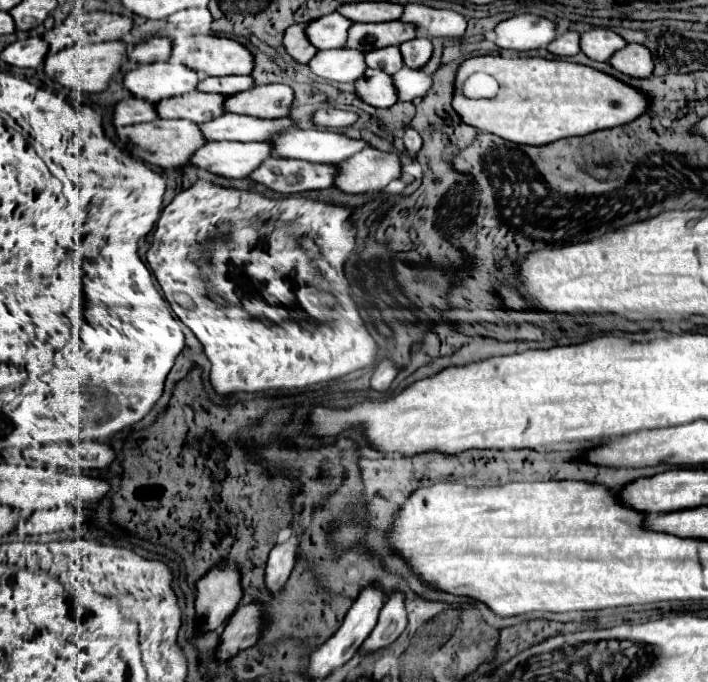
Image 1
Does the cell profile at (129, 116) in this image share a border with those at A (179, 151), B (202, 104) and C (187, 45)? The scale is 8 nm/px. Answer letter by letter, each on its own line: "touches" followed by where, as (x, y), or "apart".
A: touches (138, 123)
B: touches (156, 111)
C: apart

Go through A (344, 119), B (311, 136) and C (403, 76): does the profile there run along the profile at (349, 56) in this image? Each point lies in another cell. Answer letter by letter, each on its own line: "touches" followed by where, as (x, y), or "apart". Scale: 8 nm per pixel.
A: apart
B: apart
C: apart

